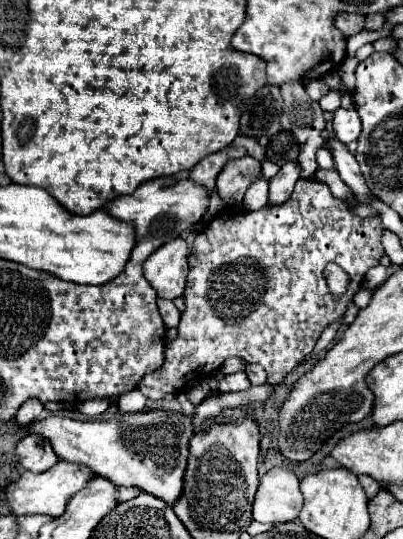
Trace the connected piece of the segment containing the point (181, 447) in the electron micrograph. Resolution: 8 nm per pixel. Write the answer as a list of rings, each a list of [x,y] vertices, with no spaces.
[[[159,402],[159,408],[147,408],[145,412],[137,412],[137,414],[121,414],[121,416],[113,416],[113,420],[95,420],[95,422],[81,422],[81,420],[71,420],[71,418],[59,418],[59,416],[49,416],[49,418],[45,418],[43,422],[35,422],[33,426],[31,426],[31,434],[39,434],[39,436],[43,436],[43,438],[47,438],[49,442],[51,442],[51,446],[53,446],[53,450],[55,450],[55,454],[59,456],[59,460],[67,460],[67,462],[77,462],[77,464],[85,464],[85,466],[89,466],[97,476],[103,476],[103,478],[107,478],[109,482],[113,482],[115,486],[135,486],[135,488],[139,488],[141,492],[147,492],[147,494],[151,494],[151,496],[155,496],[155,498],[161,498],[161,500],[165,500],[169,506],[173,506],[179,498],[181,498],[181,494],[183,494],[183,476],[185,476],[185,468],[187,468],[187,458],[189,458],[189,440],[191,440],[191,436],[193,436],[193,416],[195,416],[195,412],[191,412],[191,414],[185,414],[185,412],[181,412],[179,410],[179,406],[175,404],[165,404],[165,402]]]

